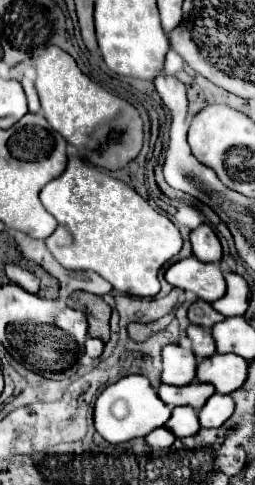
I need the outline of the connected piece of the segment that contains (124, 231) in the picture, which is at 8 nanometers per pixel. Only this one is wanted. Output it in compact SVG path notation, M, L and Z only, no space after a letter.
M68 157L66 171L44 185L40 201L58 221L56 231L46 237L46 247L58 263L66 269L96 271L120 293L158 295L158 269L180 253L182 235L166 215L152 209L132 187L78 157Z

